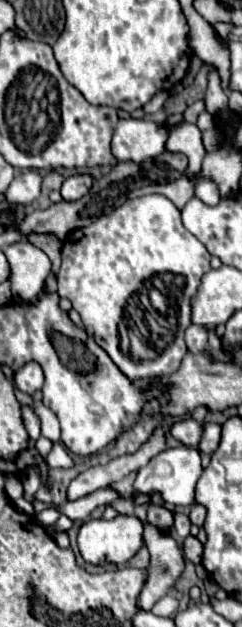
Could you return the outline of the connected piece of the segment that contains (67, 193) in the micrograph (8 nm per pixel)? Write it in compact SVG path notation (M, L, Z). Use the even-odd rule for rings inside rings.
M77 174L77 176L71 176L63 182L61 186L61 196L63 200L69 200L69 202L75 202L79 198L83 198L89 190L91 190L91 182L93 178L91 176L83 176L83 174Z

